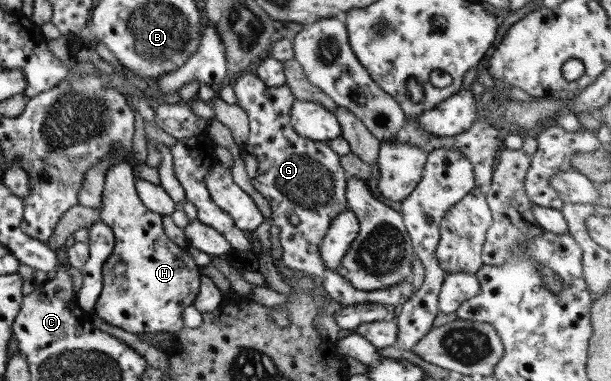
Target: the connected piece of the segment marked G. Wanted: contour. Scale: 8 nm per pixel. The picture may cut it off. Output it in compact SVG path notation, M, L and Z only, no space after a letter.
M253 73L239 74L230 81L236 105L246 112L249 121L247 142L238 148L243 161L245 172L251 186L269 203L271 209L271 223L279 228L278 240L282 248L281 263L291 271L303 271L319 283L323 284L327 293L326 298L335 302L339 308L345 308L355 303L381 303L382 305L405 304L416 291L410 279L403 279L400 283L384 289L362 291L353 288L349 282L329 271L319 260L318 246L330 226L330 223L341 212L347 211L345 185L348 175L340 167L340 156L335 154L325 142L315 142L299 136L292 128L289 118L291 105L296 98L291 89L283 84L278 87L267 87Z

